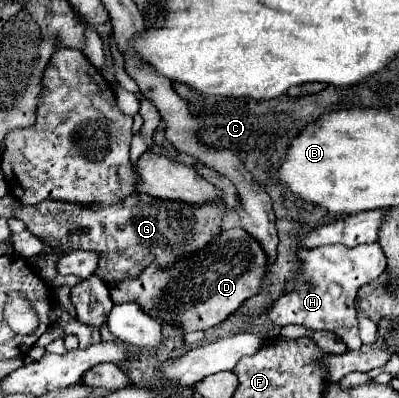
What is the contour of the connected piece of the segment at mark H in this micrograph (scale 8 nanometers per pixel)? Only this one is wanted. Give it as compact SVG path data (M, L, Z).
M378 242L374 244L360 244L356 248L346 248L342 244L330 244L330 246L318 246L312 250L302 250L298 252L298 278L296 286L290 294L284 294L274 302L274 306L268 310L270 320L278 326L284 328L288 324L300 324L310 330L328 330L334 334L342 334L342 330L348 330L350 326L356 326L358 330L358 320L356 320L356 292L360 286L376 280L382 274L382 248Z

